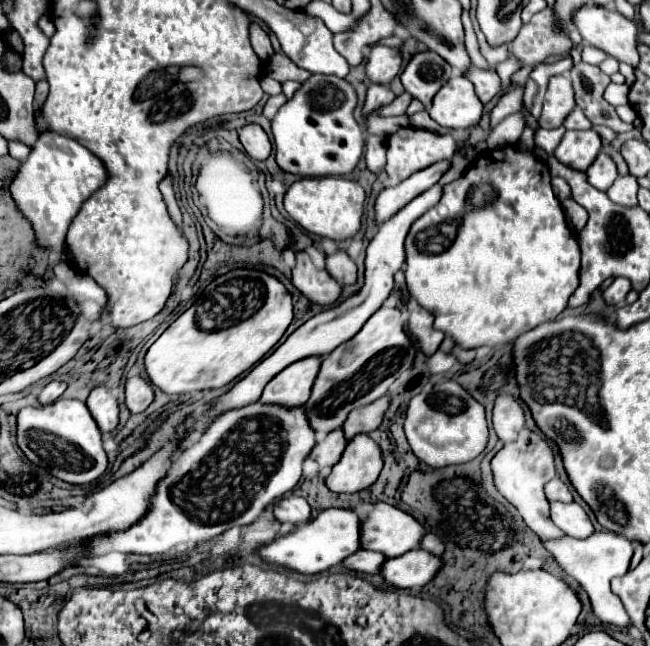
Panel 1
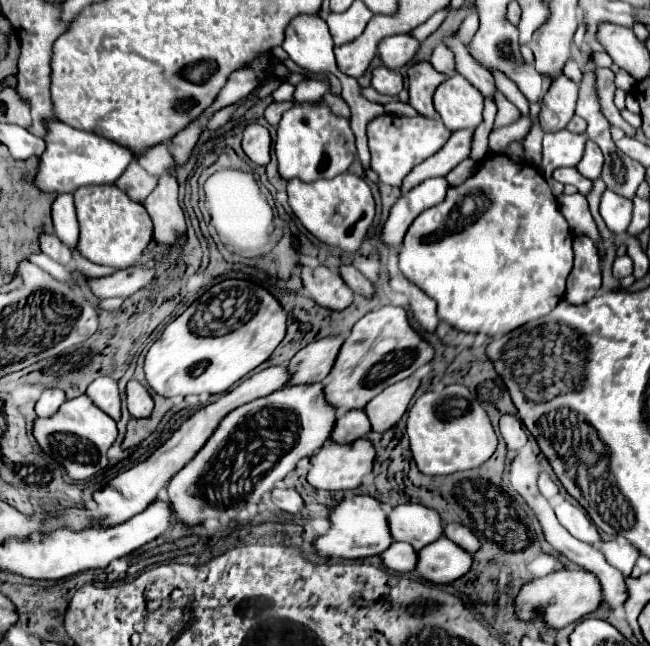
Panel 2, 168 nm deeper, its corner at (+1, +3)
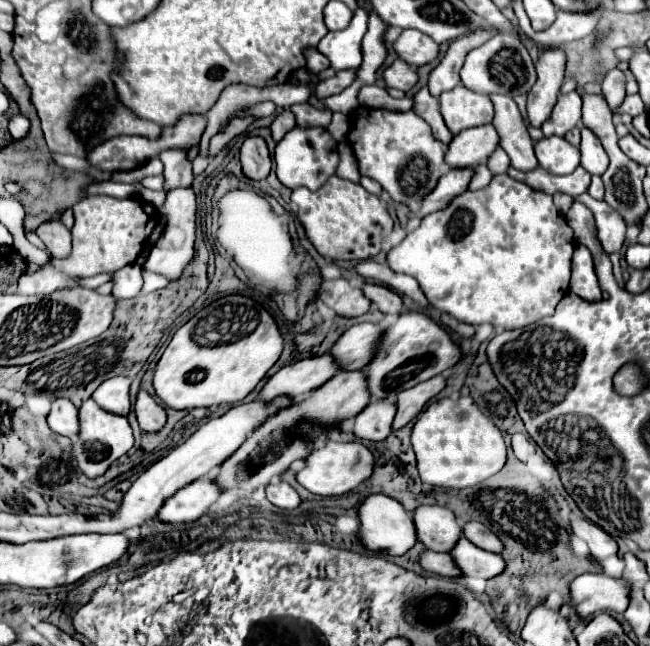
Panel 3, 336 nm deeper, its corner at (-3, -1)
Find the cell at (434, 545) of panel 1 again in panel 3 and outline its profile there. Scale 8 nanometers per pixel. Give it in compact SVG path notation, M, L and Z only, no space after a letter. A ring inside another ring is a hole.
M467 522L463 526L463 536L473 542L475 546L489 550L489 552L503 552L503 544L499 540L499 536L495 536L485 524L481 522Z

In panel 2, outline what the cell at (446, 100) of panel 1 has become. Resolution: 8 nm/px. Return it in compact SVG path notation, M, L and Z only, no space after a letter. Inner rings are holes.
M461 74L447 78L437 88L433 102L445 128L449 128L451 132L475 130L481 124L483 96Z

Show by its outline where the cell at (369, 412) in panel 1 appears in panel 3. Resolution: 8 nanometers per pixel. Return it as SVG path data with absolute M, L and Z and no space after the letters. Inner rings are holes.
M439 374L427 382L421 382L409 390L403 390L399 394L399 410L393 422L393 430L403 428L405 424L409 424L413 418L419 416L419 412L423 412L423 408L427 406L427 402L431 398L435 398L443 388L445 388L445 376Z

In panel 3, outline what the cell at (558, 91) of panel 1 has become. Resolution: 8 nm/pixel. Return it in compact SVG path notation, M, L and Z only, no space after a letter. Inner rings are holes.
M569 92L559 96L551 118L541 126L545 136L565 136L573 130L581 120L581 96L577 92Z

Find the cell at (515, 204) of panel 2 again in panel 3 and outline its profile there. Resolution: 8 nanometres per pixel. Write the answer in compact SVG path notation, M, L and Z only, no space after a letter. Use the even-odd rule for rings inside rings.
M499 174L487 188L477 192L467 190L453 198L445 210L425 216L413 232L387 252L387 264L395 272L413 276L429 304L437 310L467 324L489 322L505 330L515 330L555 312L557 302L569 288L573 250L573 230L565 222L565 216L555 208L553 198L507 174Z

